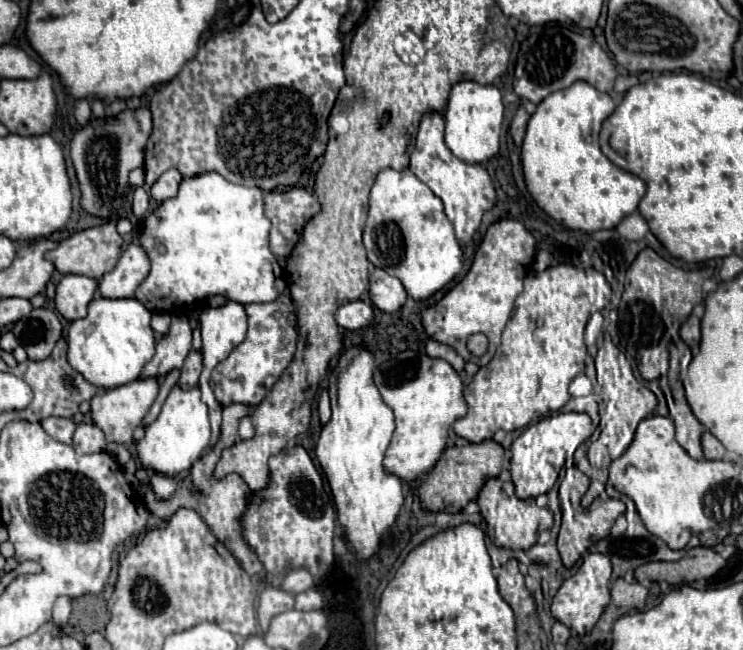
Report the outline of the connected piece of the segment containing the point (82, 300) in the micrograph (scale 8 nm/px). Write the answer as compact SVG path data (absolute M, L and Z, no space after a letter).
M65 274L57 284L55 308L69 322L83 318L95 292L97 292L97 280L81 274Z

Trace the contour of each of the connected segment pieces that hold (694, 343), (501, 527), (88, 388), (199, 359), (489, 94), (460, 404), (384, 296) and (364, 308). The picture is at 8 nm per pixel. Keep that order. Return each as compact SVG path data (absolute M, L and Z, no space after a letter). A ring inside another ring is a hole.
M691 314L683 326L681 326L681 338L685 340L685 344L691 348L693 354L699 352L699 340L701 340L701 332L699 332L699 318L695 314Z
M489 478L477 496L477 504L487 524L487 536L493 544L501 548L527 550L537 542L539 532L554 524L553 514L548 508L537 506L533 498L519 500L511 481L501 482L499 478Z
M61 338L51 356L45 358L45 360L27 360L23 362L23 380L31 386L35 398L31 402L31 420L33 422L41 422L49 416L57 416L57 418L71 418L77 410L79 410L79 404L83 400L91 400L93 394L99 392L99 388L93 388L93 384L89 384L81 374L77 374L69 362L67 362L67 342ZM69 378L69 382L65 382Z
M191 350L185 358L185 364L181 368L181 376L179 376L179 386L183 388L191 388L197 384L199 374L203 370L203 352L201 350Z
M461 80L453 86L445 112L445 144L465 162L485 162L499 152L499 134L503 122L503 98L495 86L481 86Z
M401 356L391 364L387 362L377 368L375 384L385 404L393 408L397 422L397 430L383 460L385 470L397 474L401 480L415 480L419 474L435 466L445 448L451 424L467 414L463 380L445 360L431 356Z
M375 268L371 272L371 278L369 278L369 296L371 296L371 302L381 312L397 312L397 310L403 308L403 304L407 300L403 284L397 278L389 276L381 268Z
M355 300L355 302L347 302L337 310L337 324L339 328L345 330L361 330L363 326L367 326L373 320L373 308L369 304L365 304L363 300Z

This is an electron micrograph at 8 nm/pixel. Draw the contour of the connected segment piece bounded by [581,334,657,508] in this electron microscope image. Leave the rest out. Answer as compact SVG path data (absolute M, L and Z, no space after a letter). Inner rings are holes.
M605 335L605 341L599 346L597 355L595 356L596 383L594 391L597 392L597 411L600 416L599 427L601 434L599 438L589 446L589 462L593 468L593 478L590 479L590 486L581 499L581 506L588 508L593 500L605 491L608 480L608 467L611 460L619 458L631 444L633 436L635 436L635 428L637 424L651 416L655 406L657 406L657 398L655 394L645 388L643 384L639 384L633 375L632 367L624 353L613 344L609 335ZM601 405L605 407L605 412L601 416Z

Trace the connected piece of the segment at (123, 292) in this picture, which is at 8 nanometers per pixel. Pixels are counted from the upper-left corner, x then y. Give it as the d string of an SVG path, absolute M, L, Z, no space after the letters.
M131 244L119 258L117 266L101 278L99 296L131 298L135 288L149 274L149 258L141 246Z

